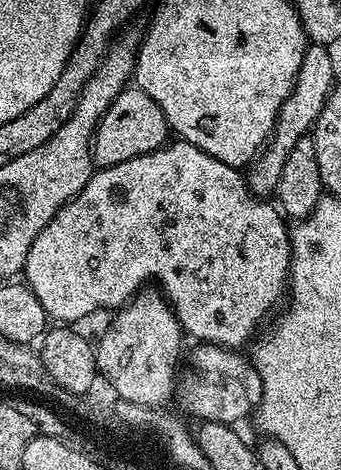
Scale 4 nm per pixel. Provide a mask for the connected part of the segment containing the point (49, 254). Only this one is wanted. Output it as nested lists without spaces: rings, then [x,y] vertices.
[[[173,140],[160,146],[155,152],[135,156],[135,160],[123,160],[123,164],[98,169],[76,198],[69,201],[63,208],[59,208],[59,212],[49,221],[47,228],[43,228],[39,236],[35,236],[35,242],[31,244],[27,252],[23,282],[31,288],[31,292],[35,292],[35,296],[39,296],[39,304],[43,304],[46,315],[50,319],[57,318],[53,320],[61,324],[77,324],[73,322],[95,313],[96,310],[116,311],[126,302],[130,302],[137,295],[137,291],[146,284],[156,284],[160,293],[169,299],[169,307],[175,312],[182,331],[188,337],[190,334],[191,337],[198,338],[201,344],[208,344],[213,348],[234,348],[233,346],[245,345],[248,347],[254,335],[262,329],[261,321],[269,313],[272,315],[282,305],[289,284],[291,230],[288,225],[285,227],[286,219],[282,211],[272,201],[270,202],[250,190],[244,173],[238,167],[228,166],[207,156],[207,152],[195,148],[190,142]]]

